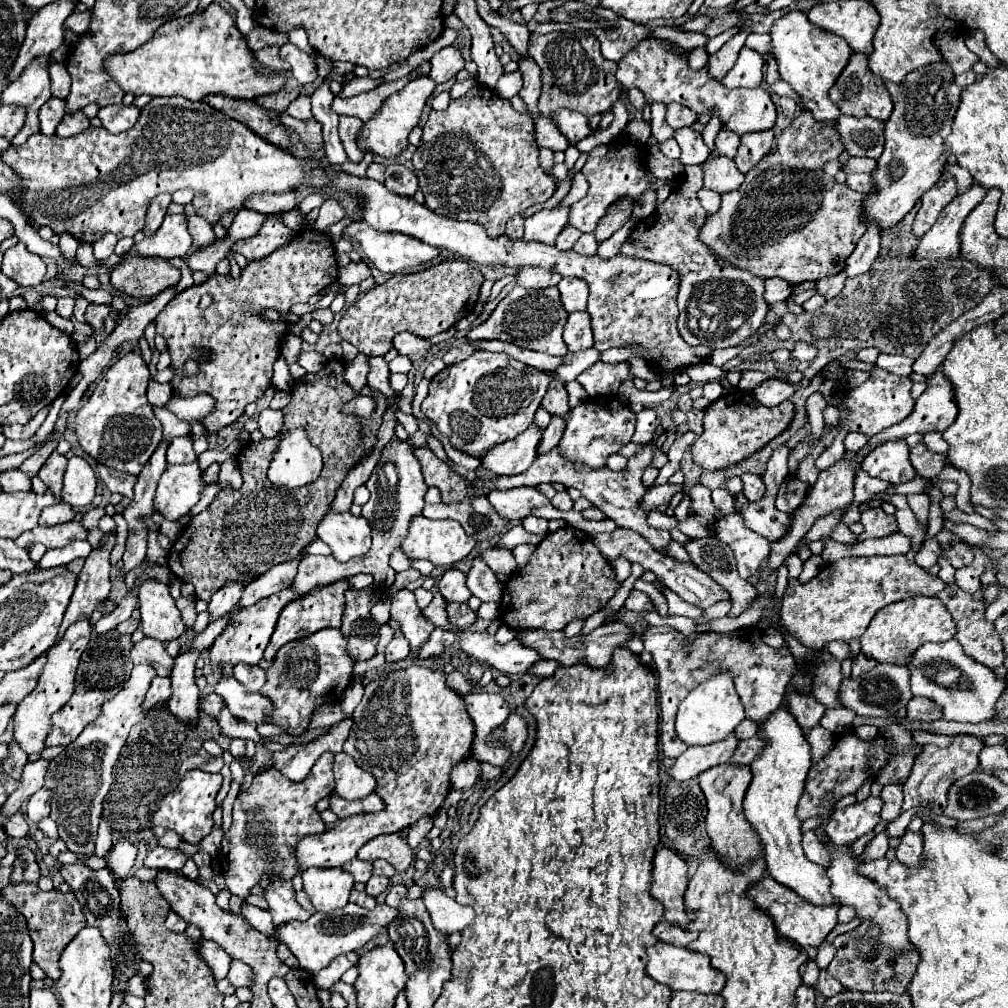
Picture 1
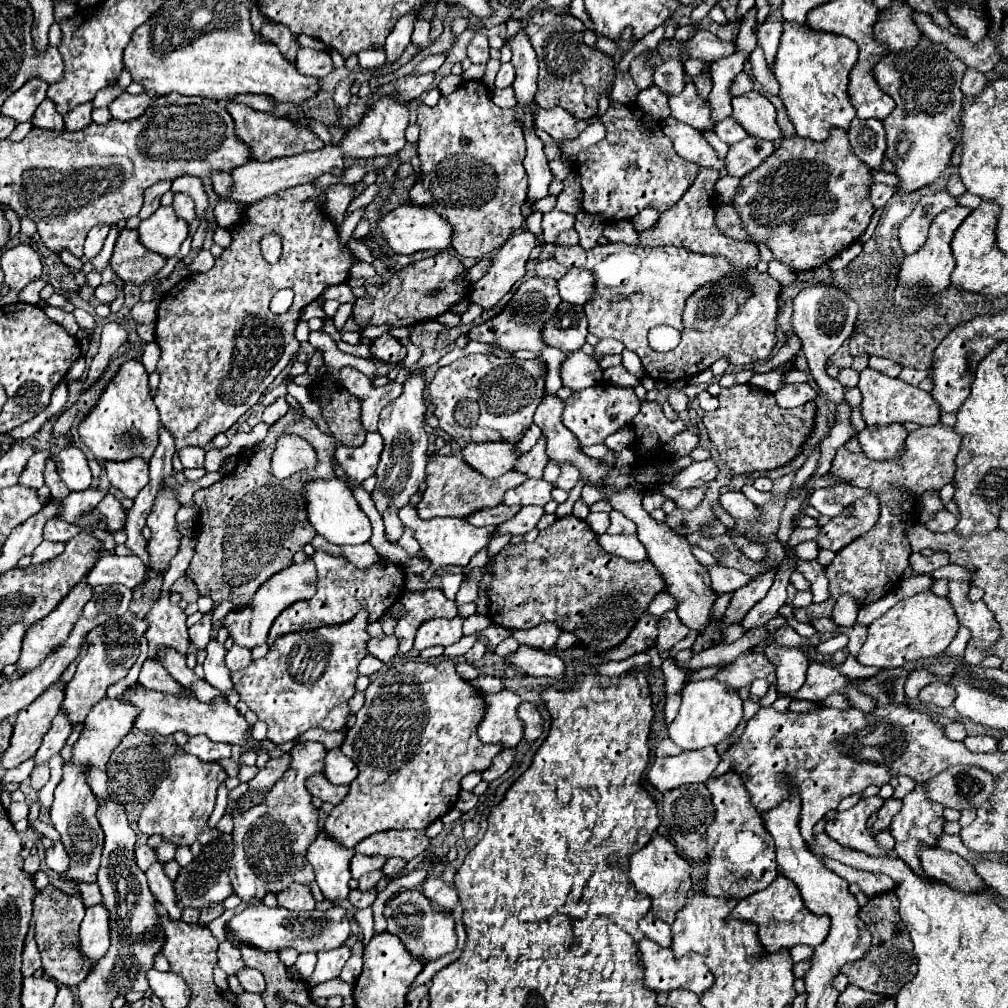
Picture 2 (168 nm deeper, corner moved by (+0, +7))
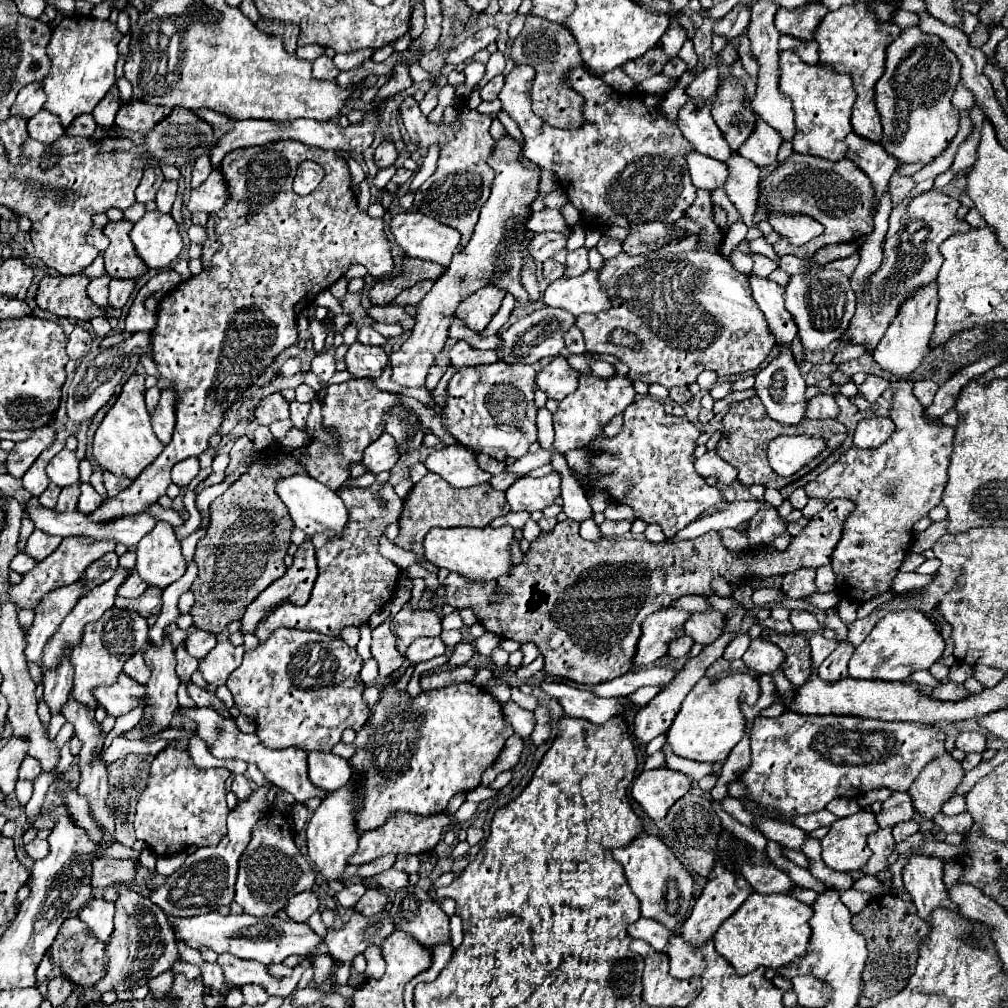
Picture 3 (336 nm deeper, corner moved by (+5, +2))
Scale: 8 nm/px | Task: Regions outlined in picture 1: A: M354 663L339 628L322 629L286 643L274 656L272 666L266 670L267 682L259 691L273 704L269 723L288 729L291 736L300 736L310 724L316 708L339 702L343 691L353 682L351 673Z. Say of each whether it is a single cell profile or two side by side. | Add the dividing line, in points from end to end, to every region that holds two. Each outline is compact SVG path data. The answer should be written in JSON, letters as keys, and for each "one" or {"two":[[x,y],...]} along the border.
{"A":"one"}

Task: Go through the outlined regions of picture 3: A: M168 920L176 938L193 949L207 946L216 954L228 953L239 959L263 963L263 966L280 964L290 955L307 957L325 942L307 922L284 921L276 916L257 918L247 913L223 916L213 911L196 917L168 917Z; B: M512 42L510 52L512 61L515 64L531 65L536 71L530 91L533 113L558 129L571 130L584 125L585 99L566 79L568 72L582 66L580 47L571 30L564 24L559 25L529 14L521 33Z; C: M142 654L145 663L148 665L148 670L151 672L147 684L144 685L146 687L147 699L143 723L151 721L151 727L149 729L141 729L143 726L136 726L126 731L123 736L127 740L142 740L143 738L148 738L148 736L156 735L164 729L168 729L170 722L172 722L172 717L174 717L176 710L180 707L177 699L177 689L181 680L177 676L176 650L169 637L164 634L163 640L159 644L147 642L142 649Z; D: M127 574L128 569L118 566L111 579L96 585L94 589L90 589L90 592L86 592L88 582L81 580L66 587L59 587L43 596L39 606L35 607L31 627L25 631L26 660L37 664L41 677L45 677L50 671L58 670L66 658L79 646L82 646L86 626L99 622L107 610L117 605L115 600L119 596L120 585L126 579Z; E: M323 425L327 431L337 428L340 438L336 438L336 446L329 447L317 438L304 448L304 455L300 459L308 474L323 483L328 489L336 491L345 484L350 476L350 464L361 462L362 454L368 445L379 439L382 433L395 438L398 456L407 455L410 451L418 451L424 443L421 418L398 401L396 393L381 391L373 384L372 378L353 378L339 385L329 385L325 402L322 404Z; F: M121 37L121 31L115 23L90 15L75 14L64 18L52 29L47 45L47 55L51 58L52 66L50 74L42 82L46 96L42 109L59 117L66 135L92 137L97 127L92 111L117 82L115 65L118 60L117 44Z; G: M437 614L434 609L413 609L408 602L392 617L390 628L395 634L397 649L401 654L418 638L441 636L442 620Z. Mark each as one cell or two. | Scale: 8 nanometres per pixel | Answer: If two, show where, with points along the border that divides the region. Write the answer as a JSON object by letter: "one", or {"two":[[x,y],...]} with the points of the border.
{"A":"one","B":"one","C":"one","D":{"two":[[86,593],[77,601],[43,644],[38,666]]},"E":{"two":[[398,403],[391,406],[383,414],[381,421],[384,431]]},"F":{"two":[[91,114],[89,112],[79,114],[66,128]]},"G":"one"}

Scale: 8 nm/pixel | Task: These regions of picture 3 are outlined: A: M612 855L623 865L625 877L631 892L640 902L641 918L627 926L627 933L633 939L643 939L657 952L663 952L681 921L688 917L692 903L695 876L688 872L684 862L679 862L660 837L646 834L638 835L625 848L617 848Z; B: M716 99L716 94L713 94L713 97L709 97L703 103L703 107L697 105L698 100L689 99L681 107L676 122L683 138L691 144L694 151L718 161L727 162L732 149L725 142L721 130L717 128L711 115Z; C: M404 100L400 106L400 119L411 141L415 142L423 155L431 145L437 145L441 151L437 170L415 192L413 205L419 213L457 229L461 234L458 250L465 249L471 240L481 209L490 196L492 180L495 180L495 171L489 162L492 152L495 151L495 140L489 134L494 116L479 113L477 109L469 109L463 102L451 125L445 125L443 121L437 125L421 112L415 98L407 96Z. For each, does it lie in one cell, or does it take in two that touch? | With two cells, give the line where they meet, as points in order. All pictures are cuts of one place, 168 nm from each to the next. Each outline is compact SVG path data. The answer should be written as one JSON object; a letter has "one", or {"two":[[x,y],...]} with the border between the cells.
{"A":{"two":[[642,916],[654,918],[672,932]]},"B":"one","C":"one"}

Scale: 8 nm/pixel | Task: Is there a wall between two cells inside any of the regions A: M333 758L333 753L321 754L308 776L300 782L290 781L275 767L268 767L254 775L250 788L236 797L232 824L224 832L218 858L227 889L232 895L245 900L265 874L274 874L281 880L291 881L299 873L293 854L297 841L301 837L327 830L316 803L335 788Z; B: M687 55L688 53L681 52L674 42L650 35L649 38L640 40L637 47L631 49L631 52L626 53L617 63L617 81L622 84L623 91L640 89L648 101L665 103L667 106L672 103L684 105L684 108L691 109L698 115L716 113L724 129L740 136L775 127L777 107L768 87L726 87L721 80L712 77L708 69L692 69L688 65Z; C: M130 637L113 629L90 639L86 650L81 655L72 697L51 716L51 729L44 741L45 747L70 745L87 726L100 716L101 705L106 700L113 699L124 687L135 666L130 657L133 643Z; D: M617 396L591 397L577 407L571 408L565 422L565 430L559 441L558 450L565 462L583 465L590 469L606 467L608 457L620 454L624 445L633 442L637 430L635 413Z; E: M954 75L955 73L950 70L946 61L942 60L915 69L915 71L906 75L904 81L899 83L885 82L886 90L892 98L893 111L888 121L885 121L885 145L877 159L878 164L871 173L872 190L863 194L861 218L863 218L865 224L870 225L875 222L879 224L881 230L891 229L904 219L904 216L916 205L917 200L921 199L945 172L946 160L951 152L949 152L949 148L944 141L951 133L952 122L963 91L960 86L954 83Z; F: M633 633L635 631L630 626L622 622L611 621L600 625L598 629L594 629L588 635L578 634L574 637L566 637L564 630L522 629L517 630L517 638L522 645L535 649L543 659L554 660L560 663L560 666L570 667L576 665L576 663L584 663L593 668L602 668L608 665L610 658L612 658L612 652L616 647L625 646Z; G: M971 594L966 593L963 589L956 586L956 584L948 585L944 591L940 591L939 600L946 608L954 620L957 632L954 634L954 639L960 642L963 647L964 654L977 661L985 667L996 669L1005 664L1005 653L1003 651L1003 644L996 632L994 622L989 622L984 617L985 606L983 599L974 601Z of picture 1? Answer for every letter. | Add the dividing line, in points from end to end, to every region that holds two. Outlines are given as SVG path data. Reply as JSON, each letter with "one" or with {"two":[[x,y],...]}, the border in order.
{"A":"one","B":"one","C":"one","D":"one","E":"one","F":"one","G":"one"}

